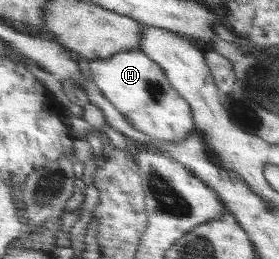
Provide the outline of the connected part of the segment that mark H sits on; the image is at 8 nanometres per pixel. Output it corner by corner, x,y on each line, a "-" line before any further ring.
141,50
89,60
92,81
105,99
140,133
158,141
184,141
195,129
192,109
170,85
163,69

